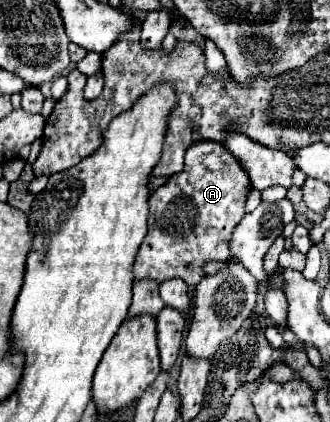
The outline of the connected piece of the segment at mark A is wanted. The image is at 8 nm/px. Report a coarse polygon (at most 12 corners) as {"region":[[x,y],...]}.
{"region":[[218,142],[150,196],[136,280],[230,258],[250,180]]}

